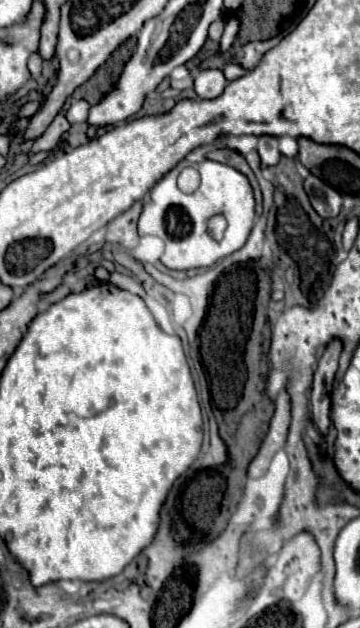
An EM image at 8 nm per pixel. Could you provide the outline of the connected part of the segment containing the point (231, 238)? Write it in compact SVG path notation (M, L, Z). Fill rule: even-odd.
M214 160L178 162L170 172L162 176L162 180L154 184L150 198L152 198L150 204L146 204L144 212L140 214L138 232L140 236L148 236L148 234L158 236L164 242L164 254L160 256L160 262L170 270L208 268L216 264L224 256L242 248L254 226L254 194L248 178L236 168ZM186 166L194 166L202 176L200 188L194 194L184 194L176 186L176 178L180 170ZM218 212L222 212L228 220L228 228L220 242L212 240L210 234L206 232L206 220Z

